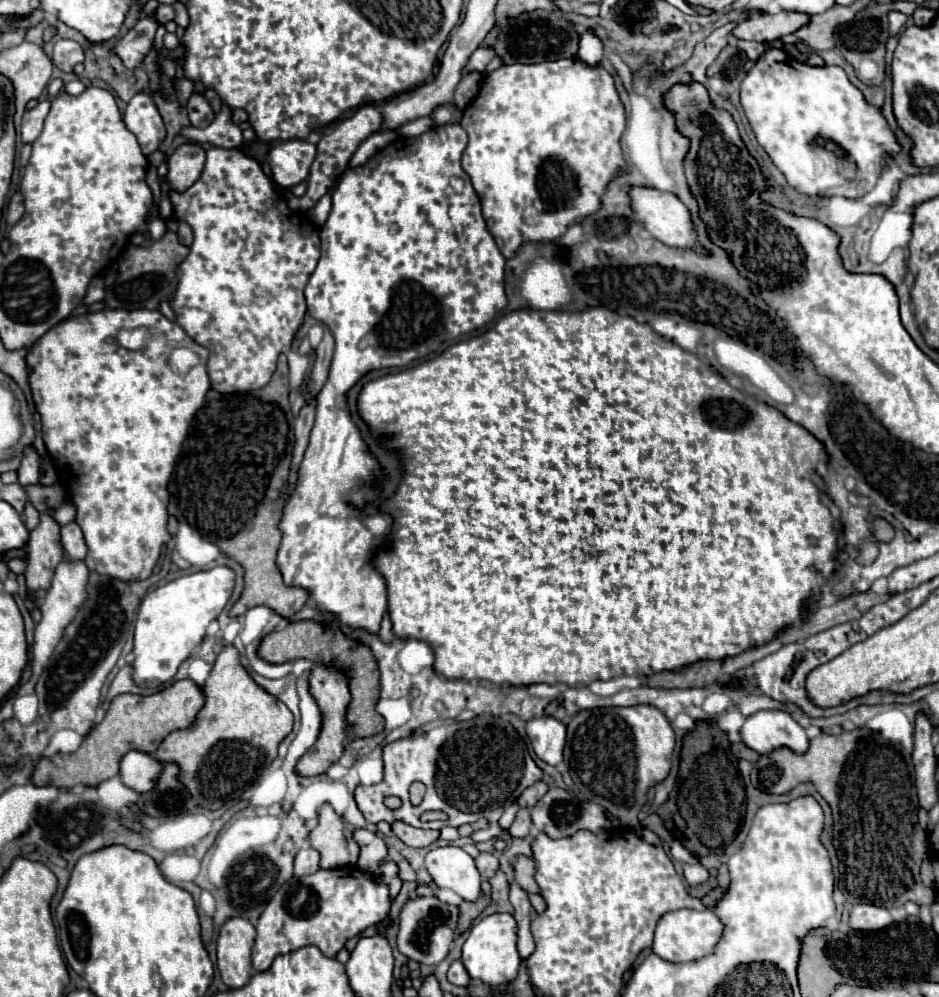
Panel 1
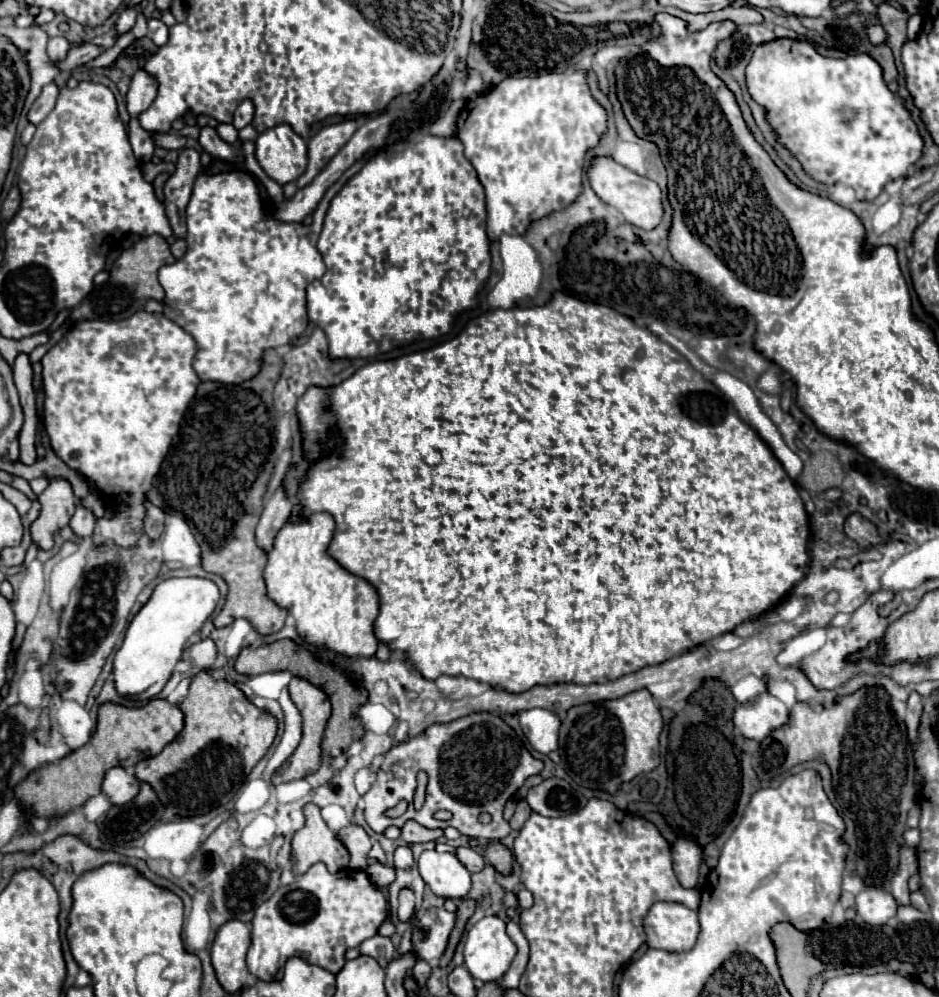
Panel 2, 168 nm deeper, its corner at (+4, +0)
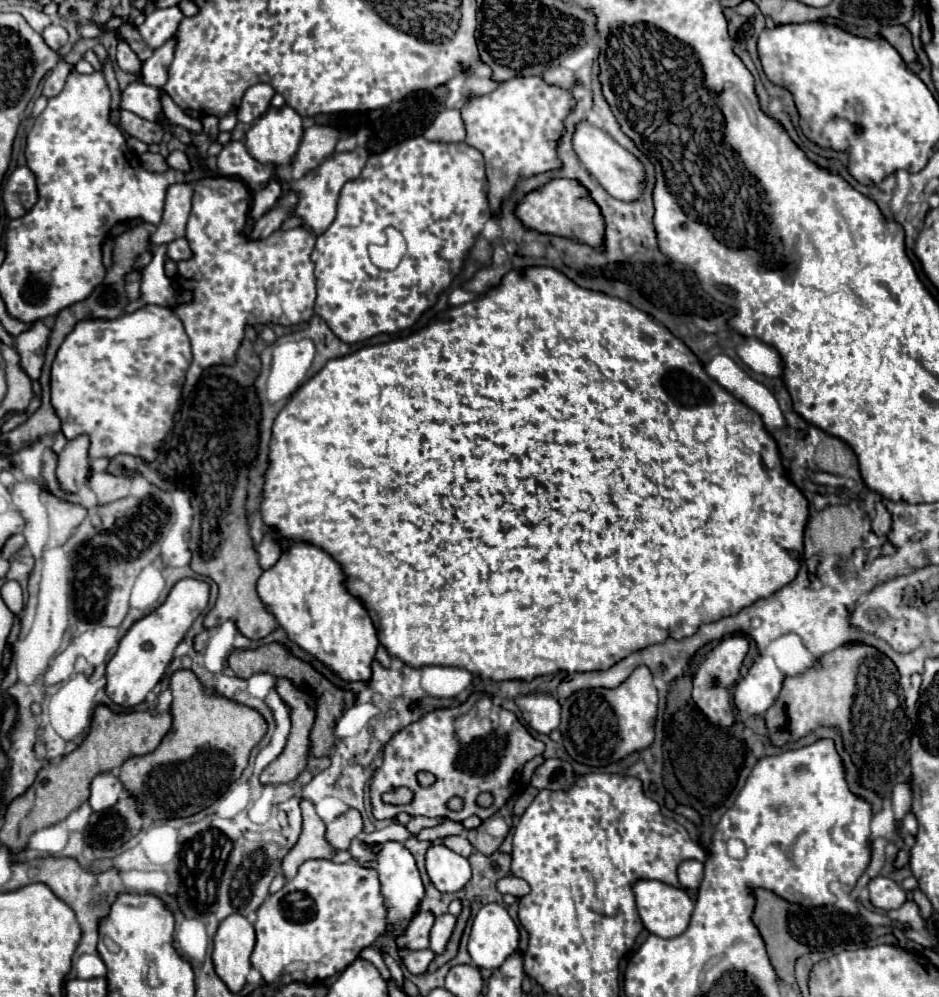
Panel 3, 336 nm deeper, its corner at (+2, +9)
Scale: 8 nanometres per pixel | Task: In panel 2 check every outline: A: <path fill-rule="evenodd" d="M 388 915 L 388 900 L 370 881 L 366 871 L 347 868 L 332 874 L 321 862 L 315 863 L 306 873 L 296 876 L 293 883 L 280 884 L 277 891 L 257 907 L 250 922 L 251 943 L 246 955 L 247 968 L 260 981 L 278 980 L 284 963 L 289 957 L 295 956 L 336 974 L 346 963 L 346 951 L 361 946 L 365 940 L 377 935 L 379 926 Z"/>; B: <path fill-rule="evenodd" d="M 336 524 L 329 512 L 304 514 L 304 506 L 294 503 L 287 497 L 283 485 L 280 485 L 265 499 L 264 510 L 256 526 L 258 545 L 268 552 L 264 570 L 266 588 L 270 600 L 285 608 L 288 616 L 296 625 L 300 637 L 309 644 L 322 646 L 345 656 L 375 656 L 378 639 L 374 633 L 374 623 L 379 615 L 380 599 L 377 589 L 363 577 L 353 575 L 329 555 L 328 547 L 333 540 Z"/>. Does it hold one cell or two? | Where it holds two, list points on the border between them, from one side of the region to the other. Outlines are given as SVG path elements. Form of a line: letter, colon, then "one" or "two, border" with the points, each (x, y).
A: one
B: two, border (294, 503), (290, 513), (275, 533), (268, 552)

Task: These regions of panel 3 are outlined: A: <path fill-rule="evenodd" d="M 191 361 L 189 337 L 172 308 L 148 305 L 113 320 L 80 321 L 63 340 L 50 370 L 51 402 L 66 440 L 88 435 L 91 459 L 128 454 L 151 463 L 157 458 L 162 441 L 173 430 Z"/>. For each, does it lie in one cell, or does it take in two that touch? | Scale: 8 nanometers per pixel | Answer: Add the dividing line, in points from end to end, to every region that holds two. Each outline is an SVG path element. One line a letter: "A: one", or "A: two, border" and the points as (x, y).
A: one

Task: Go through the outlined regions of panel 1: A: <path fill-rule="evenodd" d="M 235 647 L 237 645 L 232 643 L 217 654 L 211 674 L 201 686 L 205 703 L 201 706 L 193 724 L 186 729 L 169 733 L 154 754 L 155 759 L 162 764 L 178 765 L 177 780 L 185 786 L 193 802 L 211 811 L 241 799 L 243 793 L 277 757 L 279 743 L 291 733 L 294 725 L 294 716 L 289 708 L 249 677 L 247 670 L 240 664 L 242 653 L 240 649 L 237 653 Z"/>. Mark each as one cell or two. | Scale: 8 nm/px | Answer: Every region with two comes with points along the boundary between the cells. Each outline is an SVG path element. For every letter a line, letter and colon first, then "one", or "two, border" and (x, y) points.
A: one

